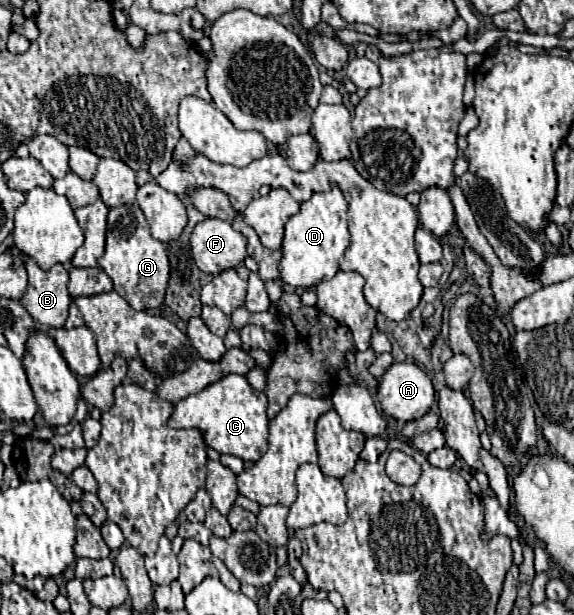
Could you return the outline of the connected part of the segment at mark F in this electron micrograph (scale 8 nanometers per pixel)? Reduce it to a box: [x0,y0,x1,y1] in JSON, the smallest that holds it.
[190,219,246,275]

